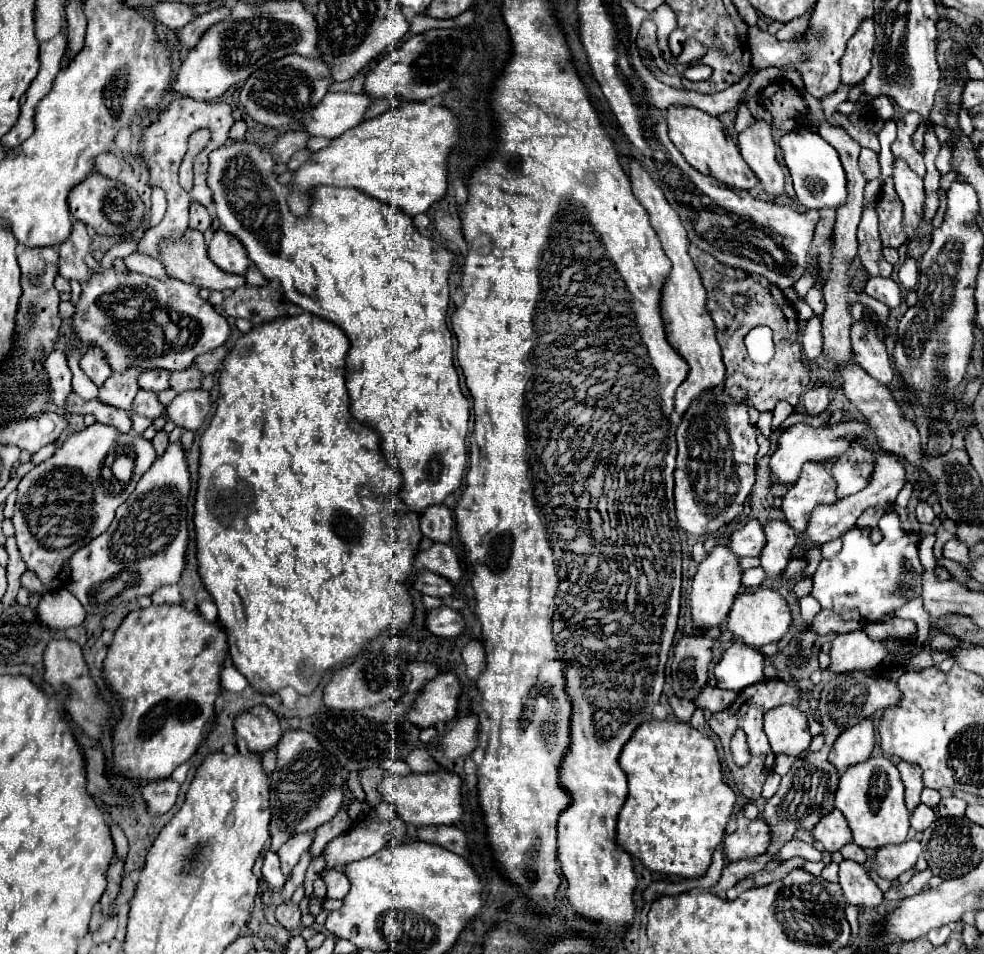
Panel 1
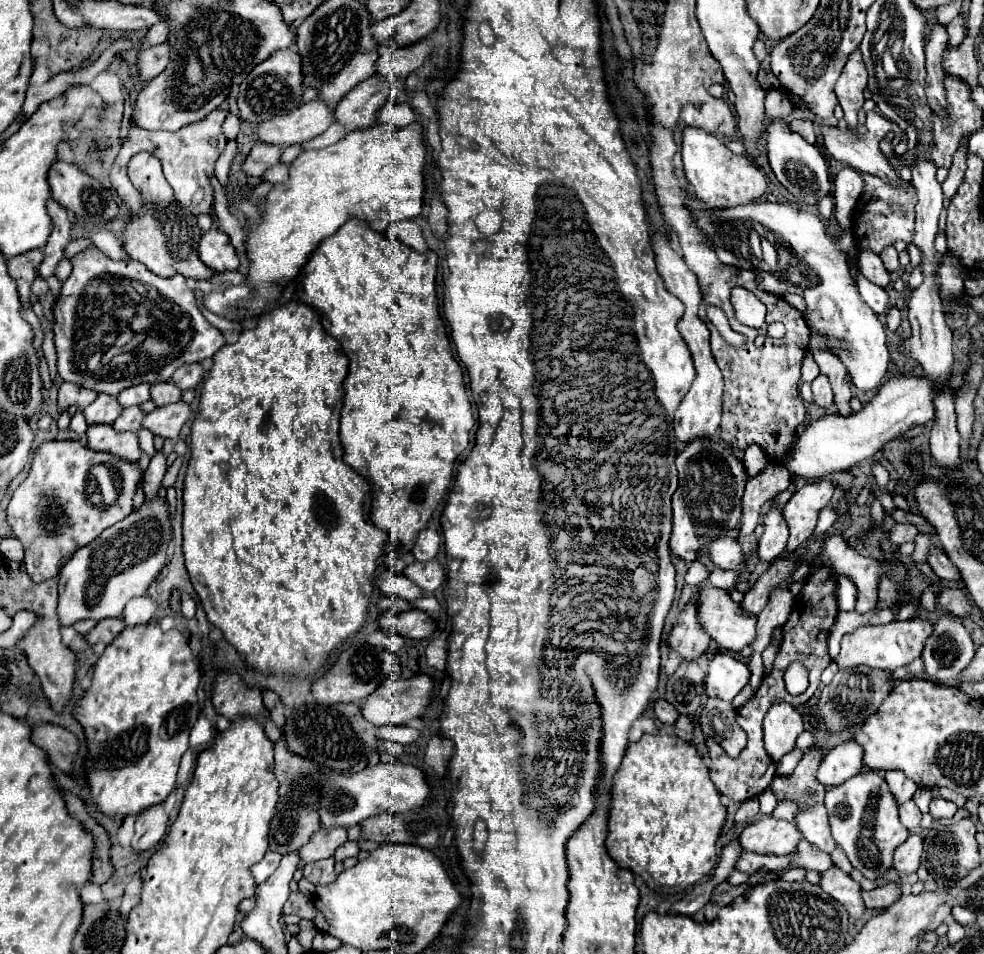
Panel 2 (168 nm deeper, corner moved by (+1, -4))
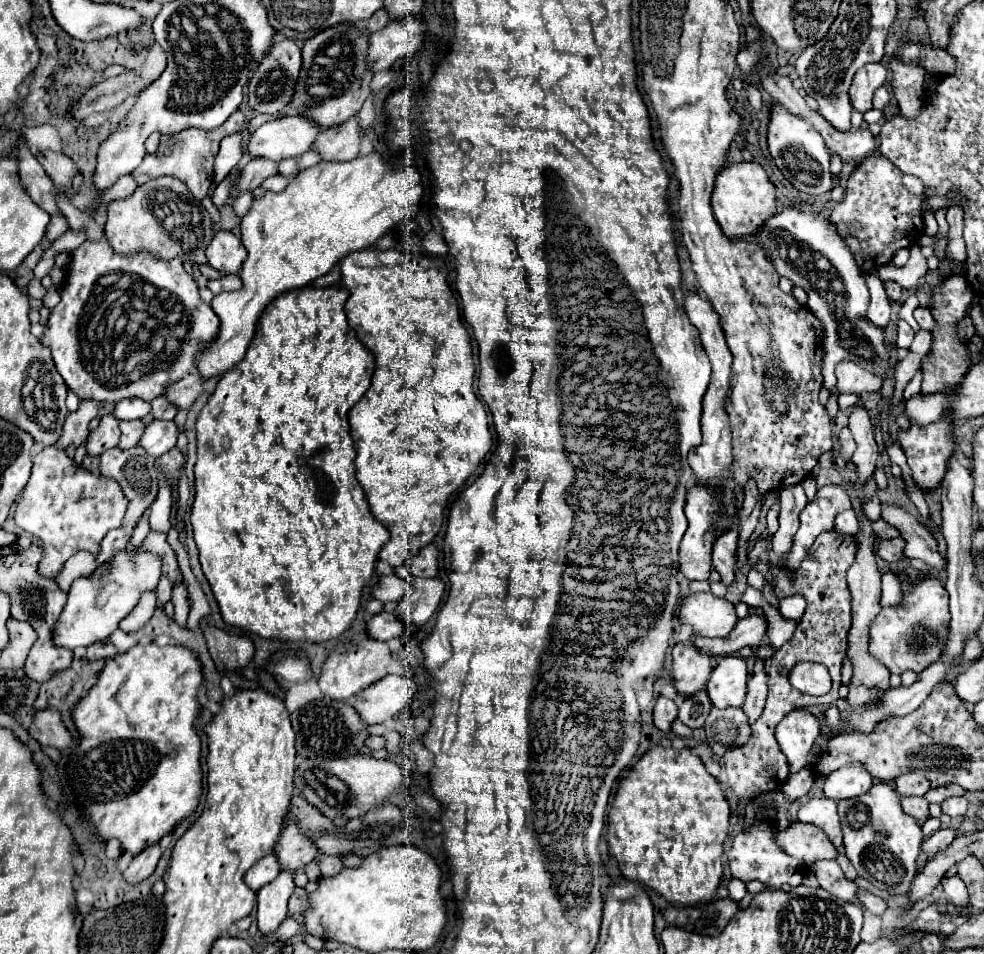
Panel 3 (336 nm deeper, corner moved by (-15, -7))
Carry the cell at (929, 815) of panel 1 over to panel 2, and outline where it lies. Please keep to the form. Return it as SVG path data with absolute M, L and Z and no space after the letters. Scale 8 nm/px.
M908 801L904 805L898 805L898 811L900 811L902 825L906 825L910 831L916 831L918 825L920 825L920 819L922 819L922 813L916 807L916 803L914 801Z

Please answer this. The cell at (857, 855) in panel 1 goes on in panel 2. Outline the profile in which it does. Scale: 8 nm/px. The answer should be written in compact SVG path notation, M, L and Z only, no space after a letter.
M836 847L836 849L832 851L830 859L832 859L832 863L834 863L838 869L842 869L844 873L850 873L850 871L852 871L852 865L850 865L850 861L846 861L846 857L844 857L844 851L840 851L840 847Z

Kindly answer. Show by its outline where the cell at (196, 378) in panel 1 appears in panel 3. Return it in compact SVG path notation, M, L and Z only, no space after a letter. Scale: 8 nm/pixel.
M158 396L156 400L150 402L152 404L152 414L154 418L160 418L160 420L174 420L178 408L174 404L168 402L166 396Z

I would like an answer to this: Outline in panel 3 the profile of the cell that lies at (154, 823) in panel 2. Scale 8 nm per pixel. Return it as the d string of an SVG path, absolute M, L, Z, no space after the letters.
M152 844L152 846L144 848L144 850L132 860L132 864L124 870L124 880L130 882L130 884L136 884L136 882L148 878L148 876L154 872L160 856L162 856L160 844Z

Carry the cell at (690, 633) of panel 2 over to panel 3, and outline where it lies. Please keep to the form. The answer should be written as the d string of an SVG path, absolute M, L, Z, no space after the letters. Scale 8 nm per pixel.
M676 644L672 648L672 678L682 696L692 696L708 682L718 658L702 652L694 644Z

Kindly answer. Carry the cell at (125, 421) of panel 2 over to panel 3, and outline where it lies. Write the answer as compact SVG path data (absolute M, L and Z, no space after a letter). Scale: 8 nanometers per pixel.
M124 420L120 424L122 436L120 436L120 444L118 446L124 448L124 450L136 446L140 442L142 434L144 434L144 428L146 428L146 424L142 420Z

